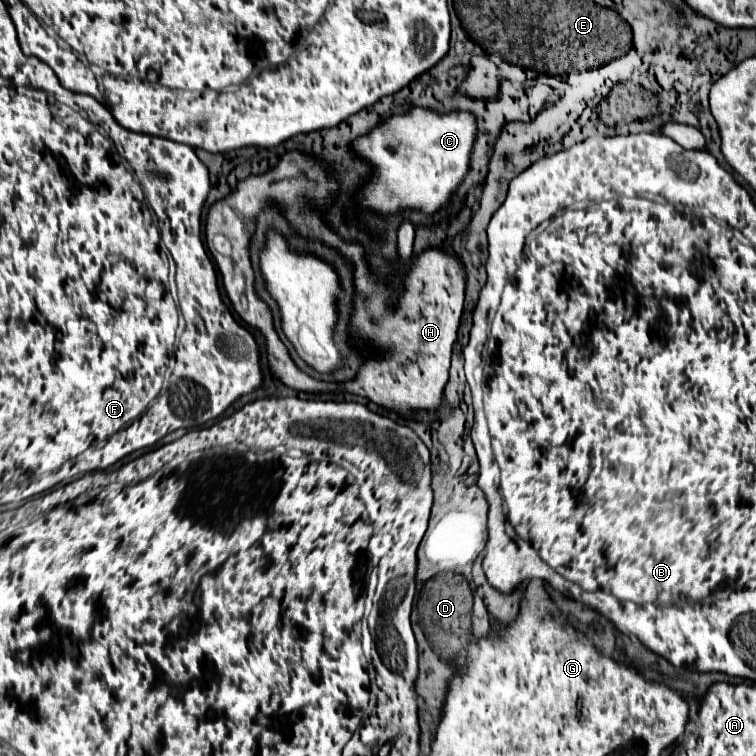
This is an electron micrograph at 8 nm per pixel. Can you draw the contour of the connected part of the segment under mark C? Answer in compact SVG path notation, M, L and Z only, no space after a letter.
M410 109L404 117L390 117L370 135L354 141L352 149L374 165L374 175L358 193L358 203L378 213L418 209L432 215L450 201L470 165L470 149L476 135L476 119L470 113L430 113Z

